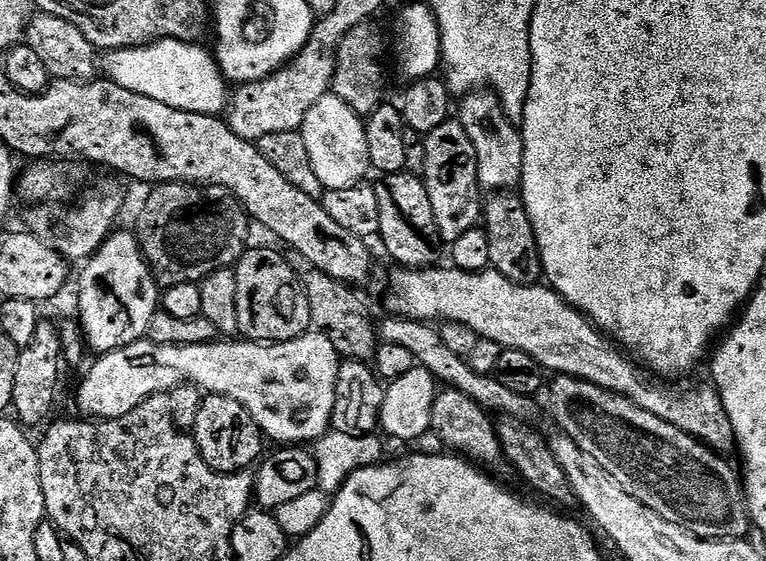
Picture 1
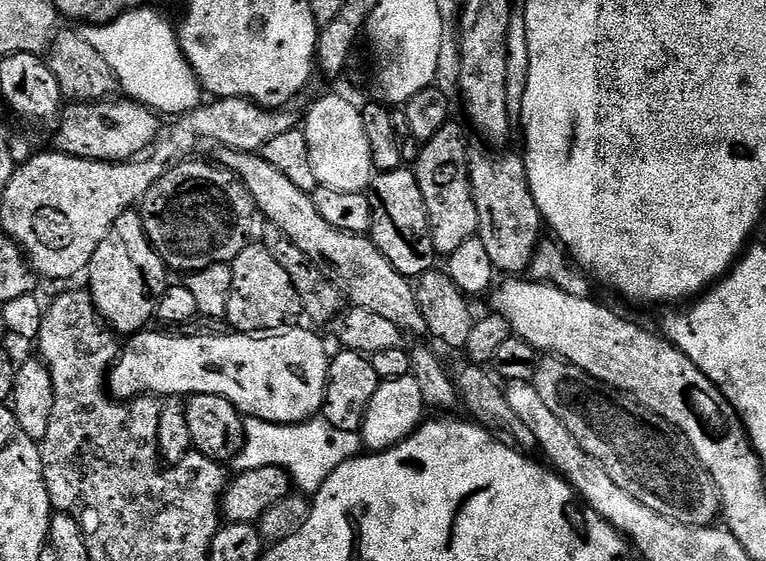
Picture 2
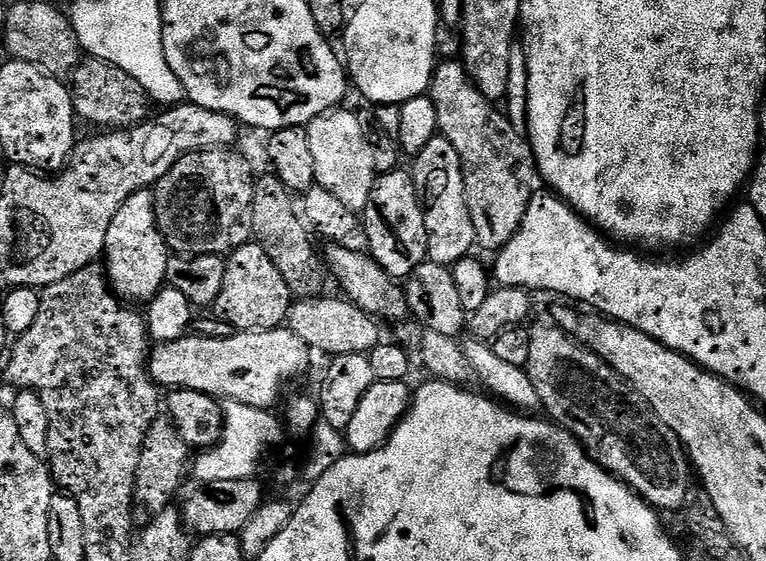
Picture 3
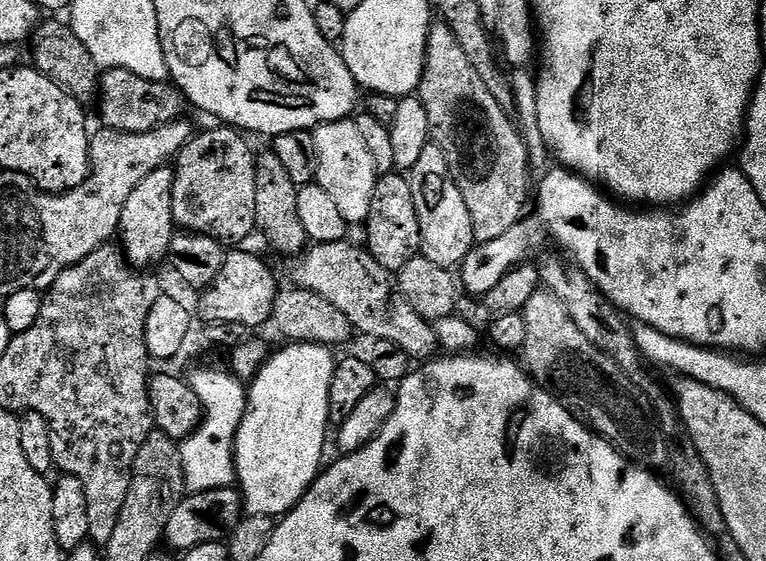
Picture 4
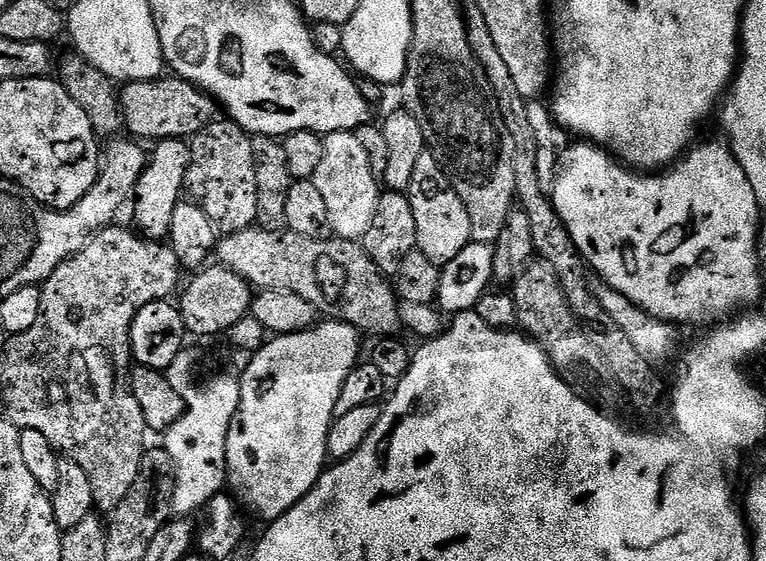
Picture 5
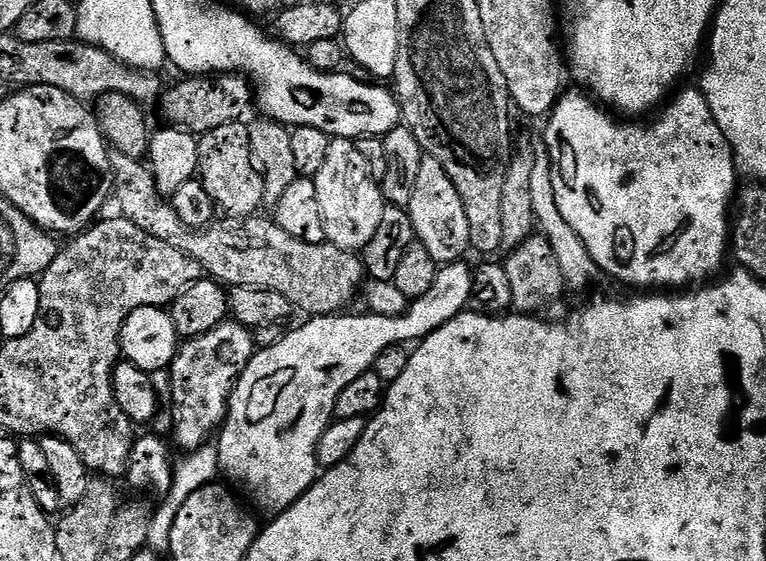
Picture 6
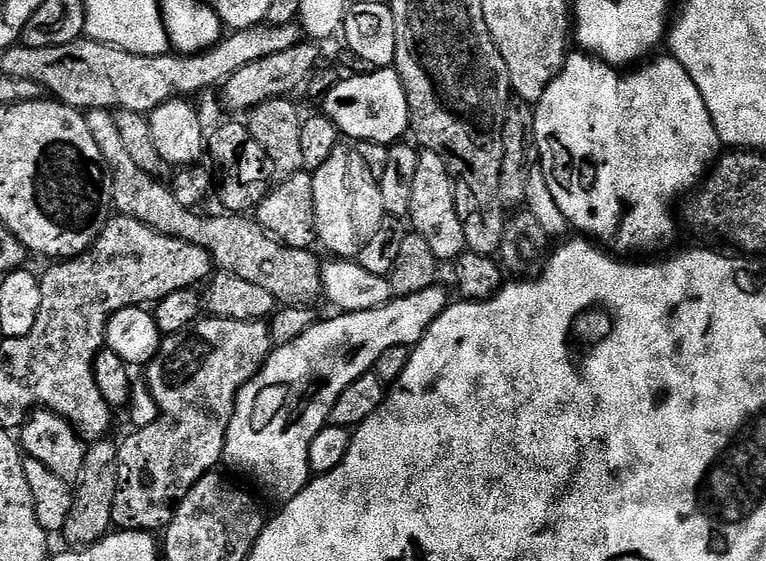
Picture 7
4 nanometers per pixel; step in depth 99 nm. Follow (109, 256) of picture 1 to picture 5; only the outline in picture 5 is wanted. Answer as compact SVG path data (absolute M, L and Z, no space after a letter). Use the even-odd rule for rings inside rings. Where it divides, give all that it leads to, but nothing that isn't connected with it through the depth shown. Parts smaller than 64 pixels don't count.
M187 139L183 140L162 140L155 145L156 148L150 152L150 159L144 165L144 173L136 184L134 193L134 205L136 204L136 224L139 235L145 240L163 241L170 230L170 222L174 222L174 206L178 206L182 197L185 195L186 174L190 166L192 149Z

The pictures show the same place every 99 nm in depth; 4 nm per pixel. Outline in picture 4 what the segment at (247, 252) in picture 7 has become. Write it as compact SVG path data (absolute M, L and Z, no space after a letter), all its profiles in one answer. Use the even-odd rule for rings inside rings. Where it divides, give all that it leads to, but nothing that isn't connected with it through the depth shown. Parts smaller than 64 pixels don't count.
M347 239L312 244L292 268L293 285L310 290L326 302L338 306L357 333L365 332L373 341L385 340L402 346L413 362L427 362L437 355L436 329L410 306L400 293L393 273L372 257L367 247L348 244Z

